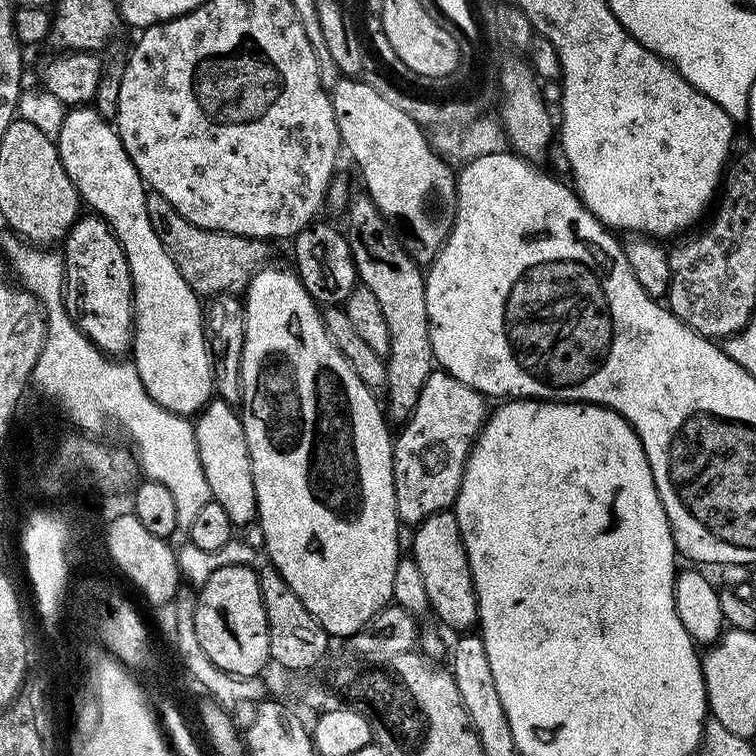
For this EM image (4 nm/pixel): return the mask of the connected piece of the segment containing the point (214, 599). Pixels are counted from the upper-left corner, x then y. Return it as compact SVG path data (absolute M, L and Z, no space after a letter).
M222 566L222 570L214 570L208 581L199 585L195 599L194 629L210 662L232 676L260 676L270 664L270 634L257 569Z

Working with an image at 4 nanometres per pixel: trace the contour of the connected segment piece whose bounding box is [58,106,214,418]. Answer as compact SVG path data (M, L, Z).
M76 106L68 111L62 122L58 147L62 166L66 174L70 174L70 182L74 182L81 201L87 207L89 204L92 207L89 209L111 226L126 254L132 275L132 313L136 319L132 324L130 360L138 370L138 378L142 378L142 386L146 386L146 394L150 394L158 406L174 414L195 417L203 412L214 396L212 356L208 352L208 339L204 337L202 300L186 282L186 278L182 278L178 266L174 266L174 258L170 258L158 234L154 234L150 226L150 214L146 214L148 192L143 178L138 174L134 162L130 162L130 154L126 154L115 127L95 107Z

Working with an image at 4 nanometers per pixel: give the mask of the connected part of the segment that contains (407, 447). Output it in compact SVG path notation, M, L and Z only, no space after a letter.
M433 370L418 394L414 410L392 445L394 502L401 525L421 524L430 514L451 509L462 486L462 474L484 424L490 415L489 401L478 390L458 382L449 372Z

